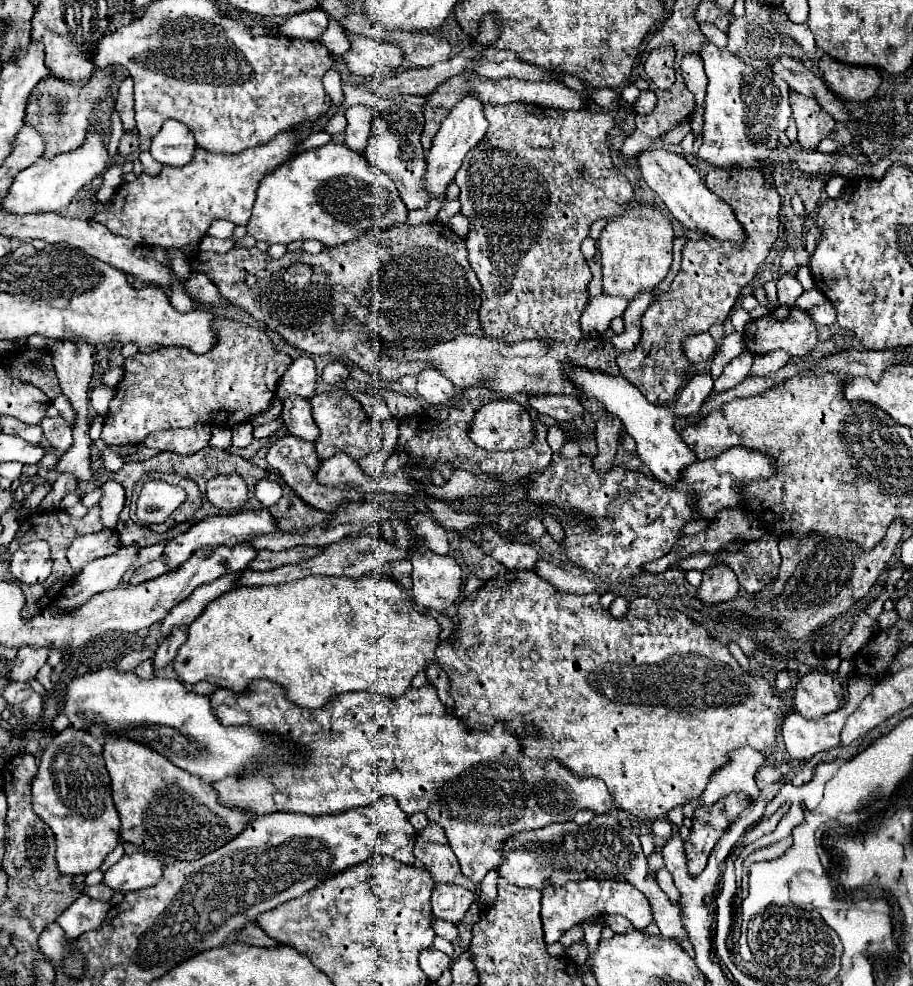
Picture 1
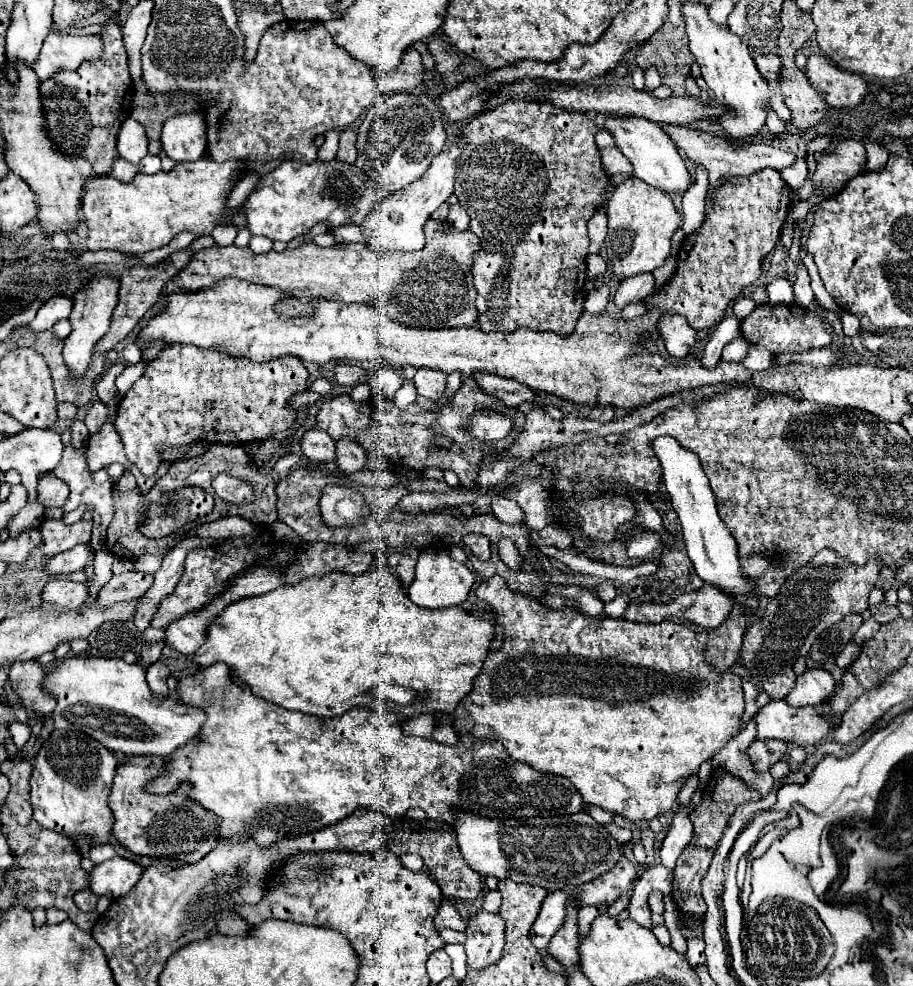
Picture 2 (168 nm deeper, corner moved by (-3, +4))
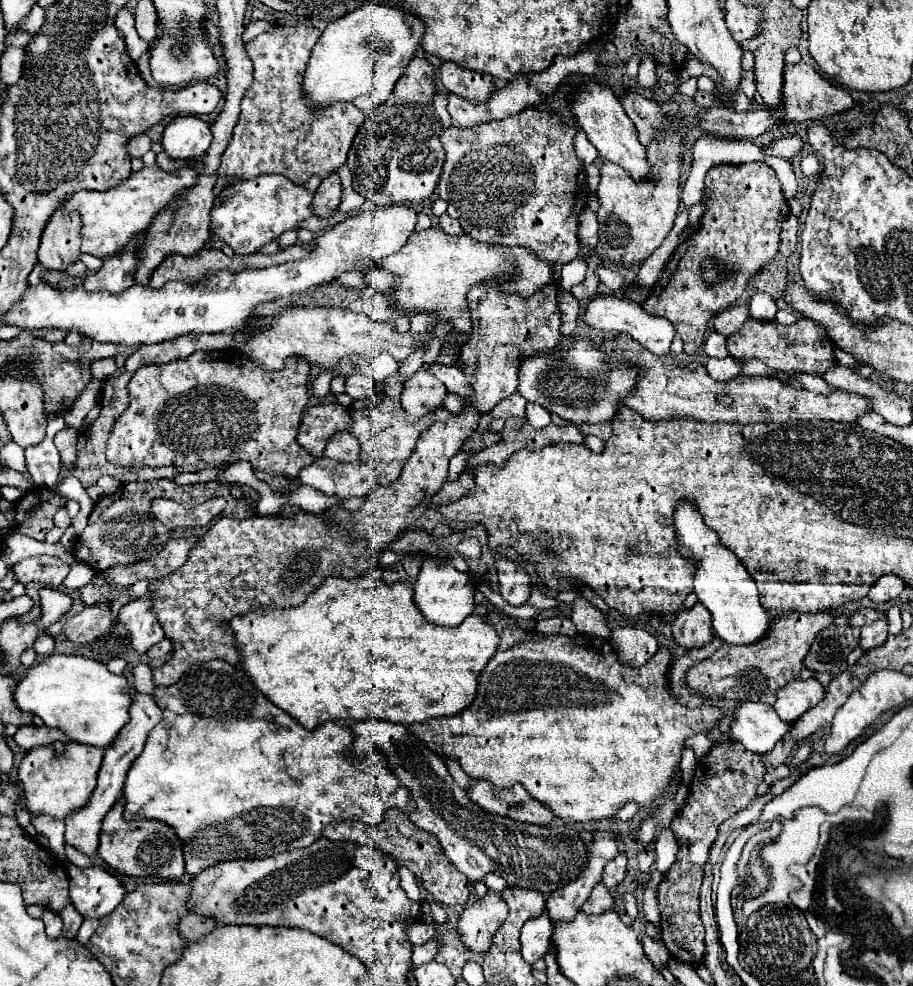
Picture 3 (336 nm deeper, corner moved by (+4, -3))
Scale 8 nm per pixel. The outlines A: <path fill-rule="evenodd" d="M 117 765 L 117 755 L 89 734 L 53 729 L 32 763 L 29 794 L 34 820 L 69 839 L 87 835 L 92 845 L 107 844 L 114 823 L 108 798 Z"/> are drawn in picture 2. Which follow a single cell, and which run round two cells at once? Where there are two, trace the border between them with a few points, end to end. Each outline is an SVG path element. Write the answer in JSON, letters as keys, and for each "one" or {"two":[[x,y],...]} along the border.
{"A":"one"}

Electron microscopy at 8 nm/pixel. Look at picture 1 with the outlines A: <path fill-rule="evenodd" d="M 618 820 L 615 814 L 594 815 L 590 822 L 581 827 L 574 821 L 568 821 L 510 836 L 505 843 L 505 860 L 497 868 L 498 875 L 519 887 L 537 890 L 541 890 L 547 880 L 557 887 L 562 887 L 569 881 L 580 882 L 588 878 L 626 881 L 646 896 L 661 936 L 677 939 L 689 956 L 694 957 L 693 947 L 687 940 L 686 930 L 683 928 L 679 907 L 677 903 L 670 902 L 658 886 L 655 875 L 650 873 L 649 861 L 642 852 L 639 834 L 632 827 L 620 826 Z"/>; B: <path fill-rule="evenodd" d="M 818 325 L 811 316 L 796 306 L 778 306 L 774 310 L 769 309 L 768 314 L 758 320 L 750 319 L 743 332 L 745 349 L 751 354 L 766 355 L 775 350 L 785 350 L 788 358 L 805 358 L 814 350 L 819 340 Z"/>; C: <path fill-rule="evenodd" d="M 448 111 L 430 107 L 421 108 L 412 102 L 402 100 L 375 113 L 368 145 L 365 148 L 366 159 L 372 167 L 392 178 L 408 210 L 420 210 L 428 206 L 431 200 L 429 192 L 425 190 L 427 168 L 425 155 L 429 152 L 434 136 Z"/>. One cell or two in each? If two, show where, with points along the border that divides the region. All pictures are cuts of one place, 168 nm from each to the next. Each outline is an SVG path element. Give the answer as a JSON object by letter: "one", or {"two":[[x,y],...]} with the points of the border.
{"A":"one","B":"one","C":{"two":[[423,108],[422,117],[424,122],[419,142],[421,148],[426,153]]}}

